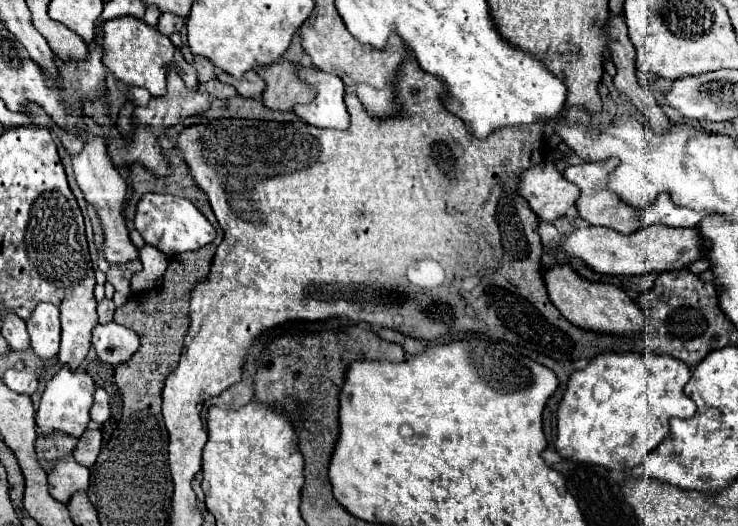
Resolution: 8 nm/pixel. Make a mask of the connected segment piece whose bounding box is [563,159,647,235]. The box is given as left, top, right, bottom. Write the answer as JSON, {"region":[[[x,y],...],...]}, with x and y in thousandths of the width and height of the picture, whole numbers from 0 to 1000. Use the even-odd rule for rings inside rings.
{"region":[[[822,302],[817,306],[806,306],[806,310],[787,310],[787,314],[774,314],[766,321],[763,337],[774,348],[779,348],[787,359],[787,375],[779,382],[779,394],[785,401],[785,409],[798,424],[798,428],[817,428],[825,435],[833,435],[844,447],[852,447],[858,439],[866,439],[871,432],[877,432],[877,424],[871,420],[871,405],[869,397],[852,394],[844,382],[839,382],[828,363],[822,363],[820,348],[822,348],[822,333],[833,321],[836,302]]]}

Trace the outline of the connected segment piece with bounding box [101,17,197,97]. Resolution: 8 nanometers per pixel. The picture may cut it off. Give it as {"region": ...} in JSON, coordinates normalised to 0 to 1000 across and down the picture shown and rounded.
{"region":[[[159,32],[159,36],[142,40],[137,86],[140,86],[140,120],[161,154],[183,165],[196,165],[207,184],[215,184],[224,177],[224,143],[232,127],[253,143],[253,158],[262,162],[267,154],[264,127],[248,112],[245,97],[229,78],[229,70],[221,70],[215,55],[199,48],[191,36]]]}

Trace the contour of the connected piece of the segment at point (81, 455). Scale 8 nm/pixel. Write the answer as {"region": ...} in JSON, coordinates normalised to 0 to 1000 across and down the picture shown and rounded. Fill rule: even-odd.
{"region":[[[115,819],[112,831],[107,831],[99,869],[104,880],[123,888],[134,865],[134,854],[137,854],[137,819]]]}

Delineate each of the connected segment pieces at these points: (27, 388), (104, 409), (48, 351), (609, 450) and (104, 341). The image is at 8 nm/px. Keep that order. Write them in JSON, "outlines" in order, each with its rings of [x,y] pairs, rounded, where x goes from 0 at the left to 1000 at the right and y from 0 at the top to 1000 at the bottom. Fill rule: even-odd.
{"outlines":[[[[39,698],[23,705],[23,702],[9,702],[7,713],[4,713],[4,724],[12,740],[23,743],[23,747],[37,747],[37,751],[45,751],[53,736],[53,721],[50,721],[50,709]]],[[[131,736],[129,743],[129,766],[123,774],[123,800],[131,800],[131,804],[142,804],[148,797],[148,762],[145,762],[145,747]]],[[[53,576],[42,603],[34,610],[42,641],[42,660],[56,683],[69,683],[80,667],[80,587],[69,576]]],[[[817,671],[809,675],[790,705],[776,705],[768,743],[755,781],[755,838],[752,857],[763,873],[814,884],[820,892],[850,895],[871,880],[874,865],[885,857],[907,823],[907,797],[934,797],[944,770],[928,755],[925,736],[936,717],[936,702],[907,675],[858,675],[858,671]]],[[[150,610],[126,625],[126,660],[137,686],[148,694],[164,694],[188,663],[188,637]]]]}

